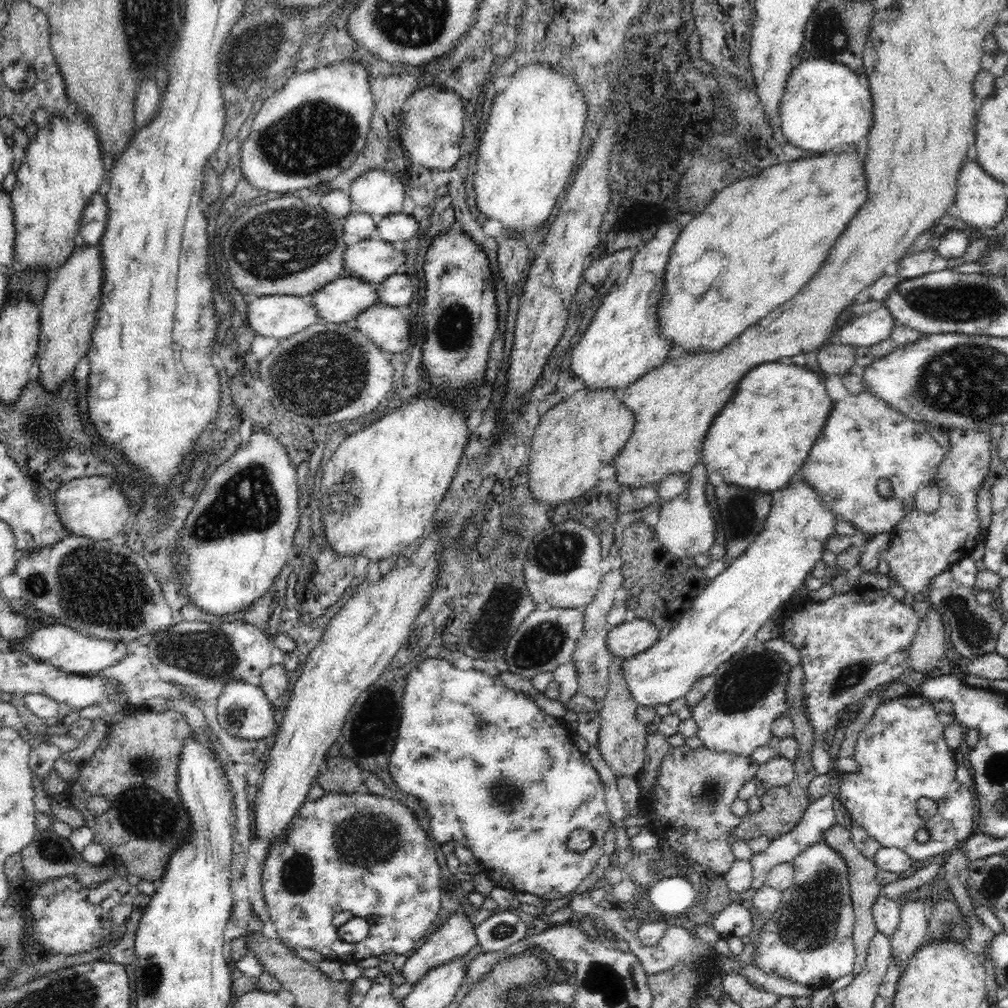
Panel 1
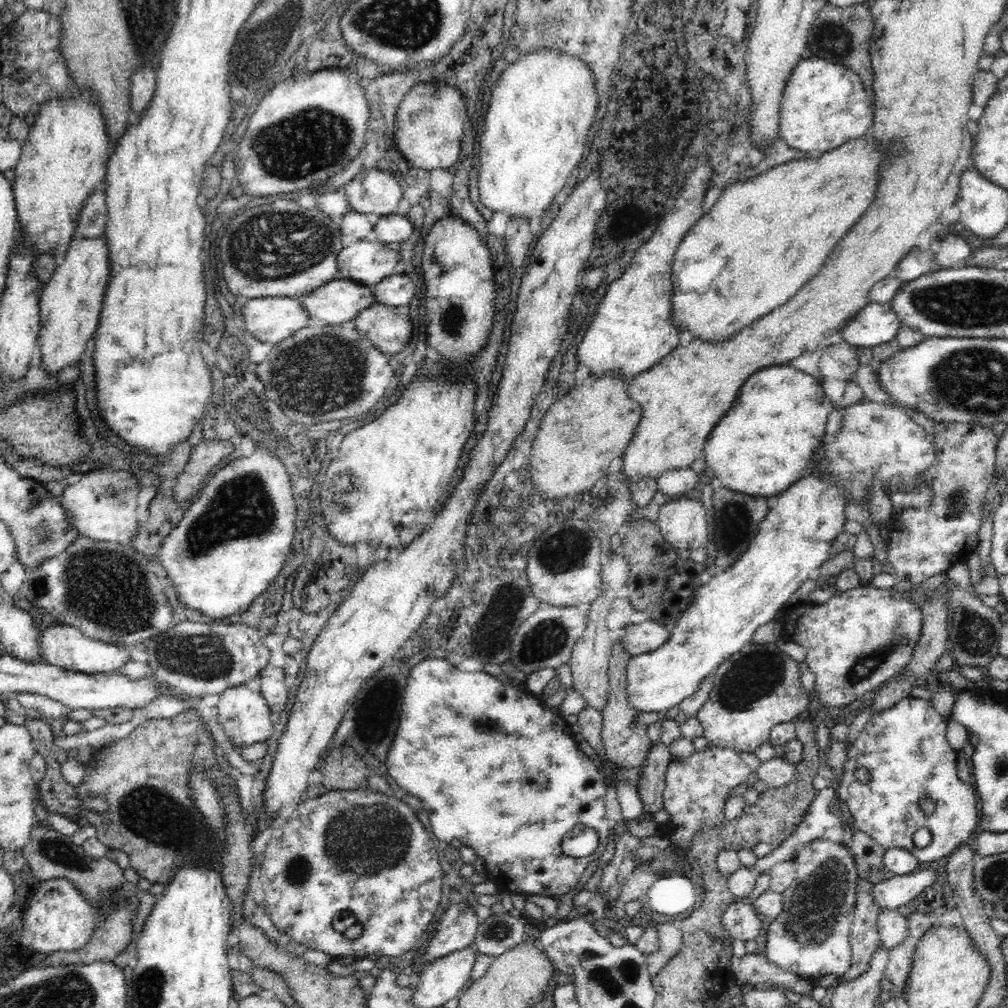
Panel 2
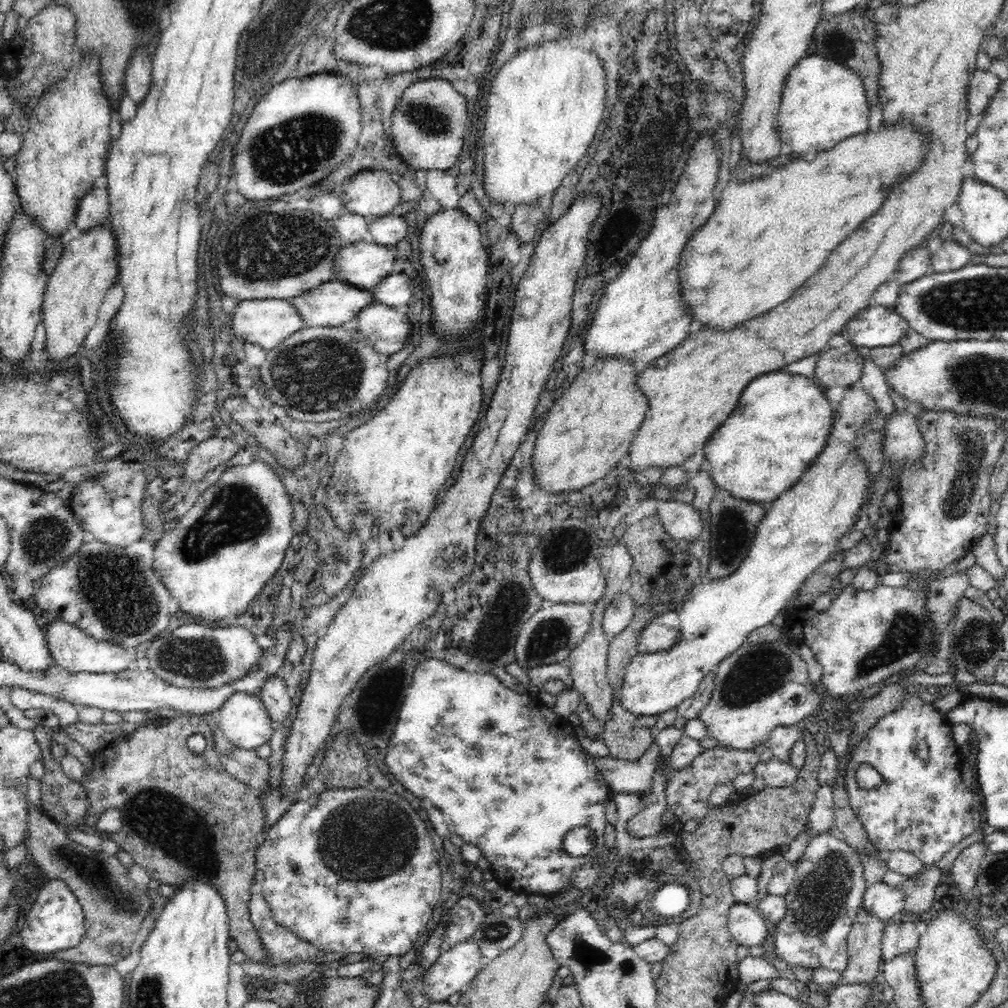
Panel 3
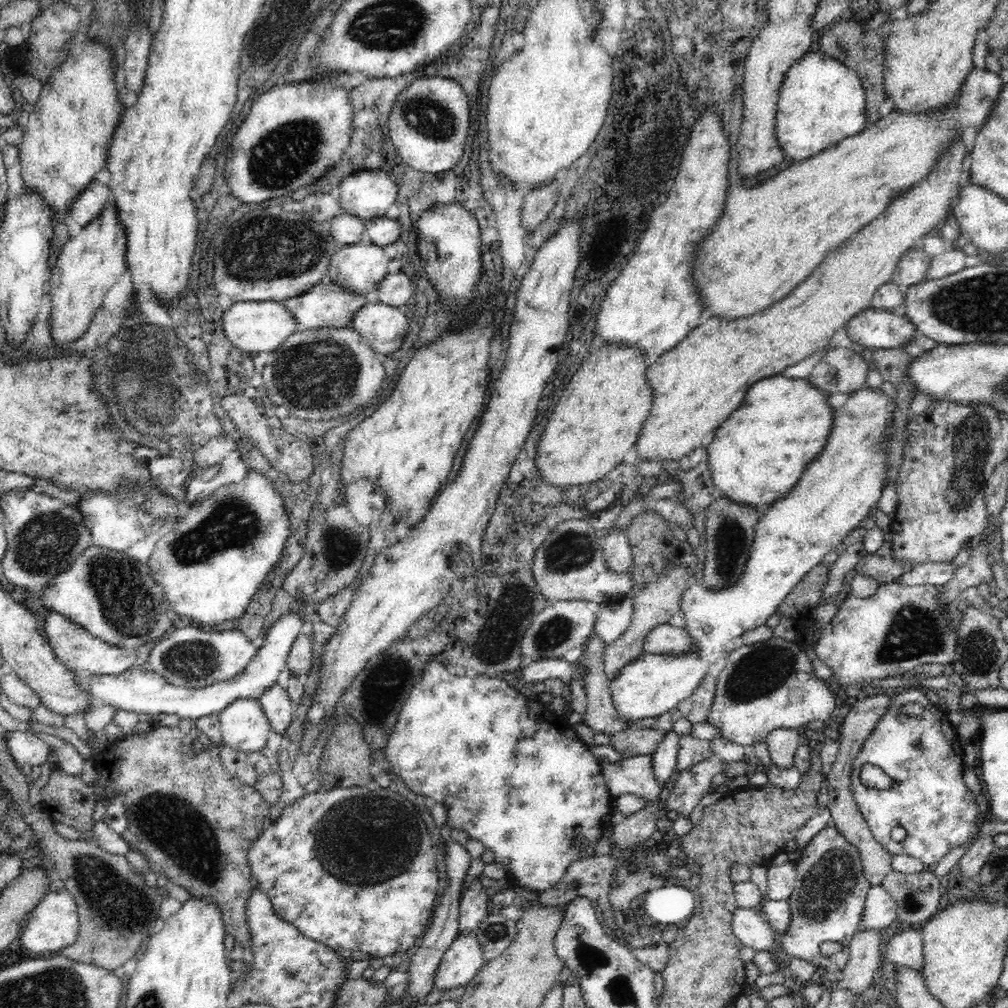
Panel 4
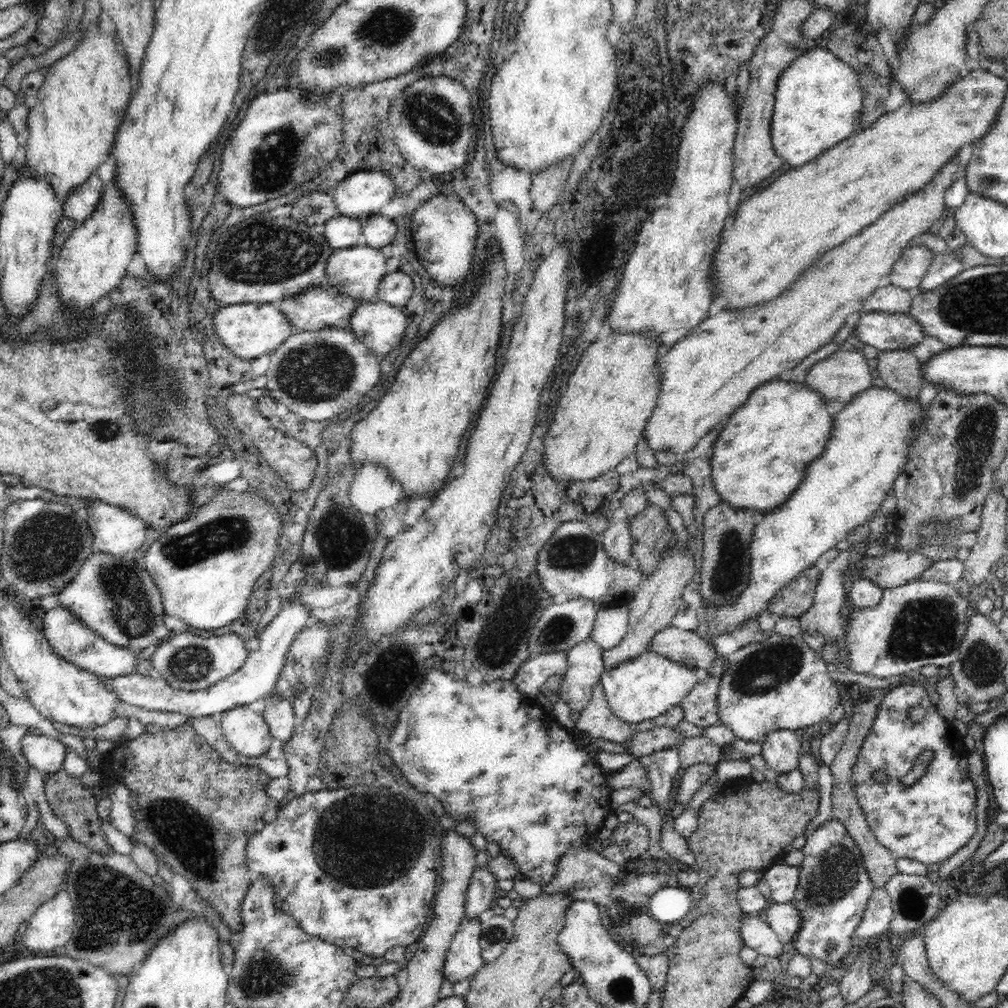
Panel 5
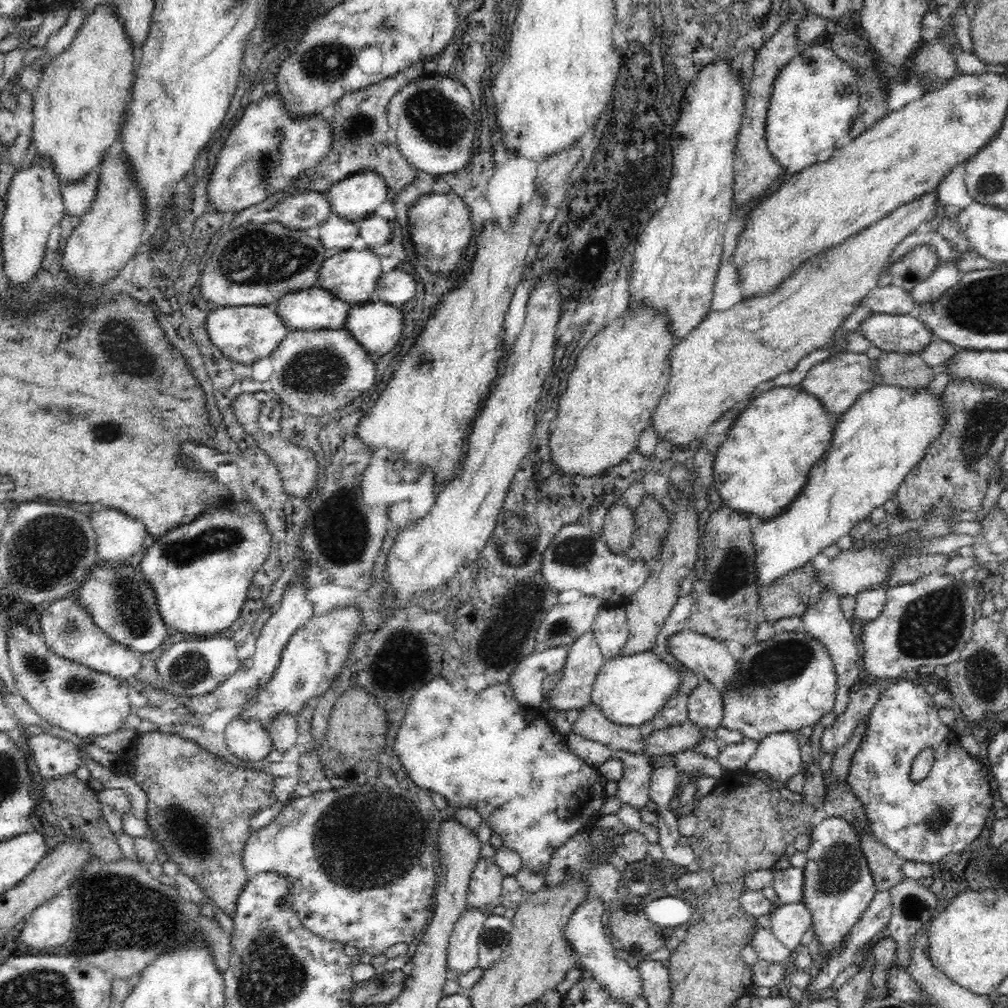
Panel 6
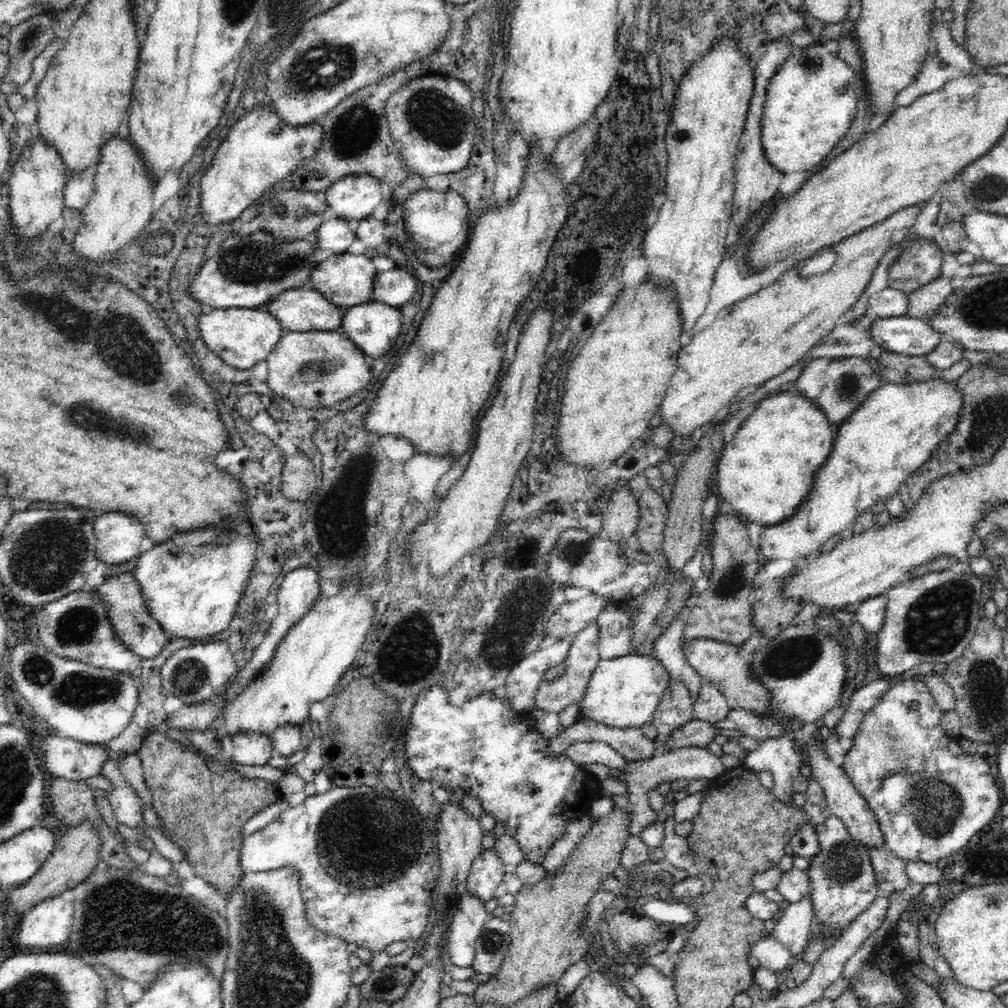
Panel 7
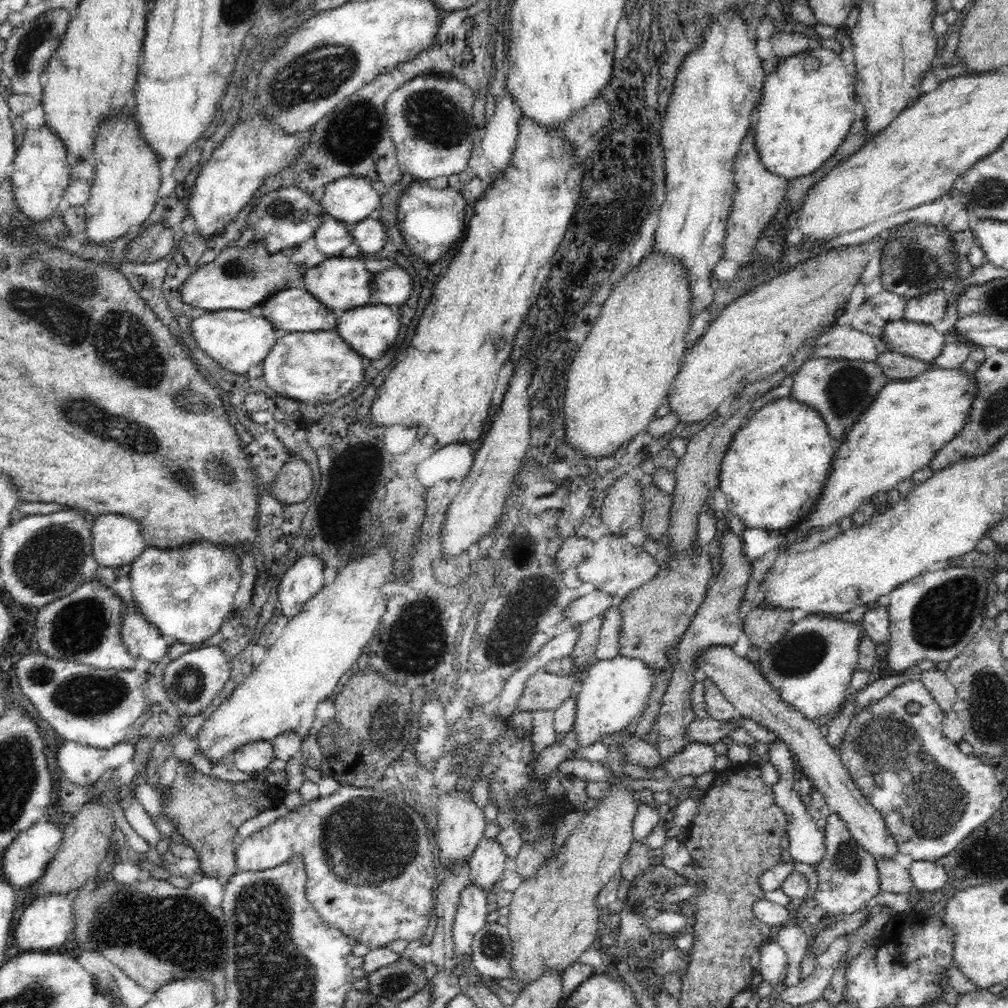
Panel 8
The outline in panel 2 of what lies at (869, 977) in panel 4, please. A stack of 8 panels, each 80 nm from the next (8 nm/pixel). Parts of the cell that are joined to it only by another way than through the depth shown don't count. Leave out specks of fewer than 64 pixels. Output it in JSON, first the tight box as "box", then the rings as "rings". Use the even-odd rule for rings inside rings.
{"box":[842,861,881,982],"rings":[[[855,861],[854,867],[857,871],[857,885],[856,906],[850,934],[852,960],[848,972],[842,976],[848,982],[858,978],[868,968],[875,948],[881,942],[877,925],[880,909],[870,893],[874,883],[868,881],[868,872],[871,868],[868,864],[864,864],[862,868],[862,864],[856,864]]]}

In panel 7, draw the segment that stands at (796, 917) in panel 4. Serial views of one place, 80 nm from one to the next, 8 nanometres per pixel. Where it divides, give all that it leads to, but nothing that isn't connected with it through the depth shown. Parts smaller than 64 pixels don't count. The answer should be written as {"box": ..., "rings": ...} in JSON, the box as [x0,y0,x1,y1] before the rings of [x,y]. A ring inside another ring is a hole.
{"box":[806,813,878,935],"rings":[[[831,813],[816,828],[818,852],[811,858],[806,870],[810,888],[808,895],[823,931],[838,932],[839,935],[878,896],[877,878],[871,865],[868,847],[850,835],[840,818]]]}

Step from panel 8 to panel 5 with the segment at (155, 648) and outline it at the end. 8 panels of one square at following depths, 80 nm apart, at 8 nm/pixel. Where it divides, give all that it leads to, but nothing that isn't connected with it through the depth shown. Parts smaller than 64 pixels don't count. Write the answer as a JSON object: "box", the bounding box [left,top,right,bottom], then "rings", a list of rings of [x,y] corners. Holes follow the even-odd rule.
{"box":[57,551,172,652],"rings":[[[95,551],[89,554],[76,574],[57,592],[58,604],[71,610],[86,627],[104,641],[140,652],[148,646],[160,646],[172,632],[164,623],[162,595],[145,564],[136,560]]]}

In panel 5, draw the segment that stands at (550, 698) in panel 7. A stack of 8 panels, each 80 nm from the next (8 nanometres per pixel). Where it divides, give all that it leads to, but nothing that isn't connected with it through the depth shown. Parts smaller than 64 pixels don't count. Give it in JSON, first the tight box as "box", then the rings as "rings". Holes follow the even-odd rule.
{"box":[558,638,605,711],"rings":[[[592,638],[568,651],[568,671],[563,676],[563,684],[558,694],[571,710],[581,711],[592,698],[595,682],[605,672],[604,652],[602,646]]]}

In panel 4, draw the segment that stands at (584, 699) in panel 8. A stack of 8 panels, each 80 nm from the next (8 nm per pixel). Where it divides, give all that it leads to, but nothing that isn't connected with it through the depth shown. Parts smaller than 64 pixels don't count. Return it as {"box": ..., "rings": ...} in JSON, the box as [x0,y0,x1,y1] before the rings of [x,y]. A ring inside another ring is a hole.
{"box":[608,386,896,722],"rings":[[[864,386],[849,394],[844,406],[834,411],[833,428],[822,452],[810,463],[796,486],[786,496],[762,511],[761,519],[756,525],[752,550],[741,577],[732,586],[717,591],[704,587],[702,582],[692,581],[683,592],[680,608],[686,620],[685,630],[694,639],[697,653],[672,656],[644,651],[632,663],[624,666],[616,678],[608,680],[614,707],[622,718],[626,717],[633,722],[641,718],[654,718],[668,710],[674,710],[692,697],[709,667],[725,656],[727,644],[741,638],[748,630],[765,626],[804,575],[818,566],[828,552],[834,551],[851,530],[869,518],[868,513],[877,506],[886,480],[887,456],[881,449],[885,444],[880,442],[887,427],[893,424],[894,410],[896,403],[881,390]]]}

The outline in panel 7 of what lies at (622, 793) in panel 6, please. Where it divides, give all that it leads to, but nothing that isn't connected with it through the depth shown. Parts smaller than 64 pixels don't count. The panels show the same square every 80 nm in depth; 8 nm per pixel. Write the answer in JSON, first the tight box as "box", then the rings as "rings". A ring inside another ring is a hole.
{"box":[626,746,724,835],"rings":[[[688,746],[688,748],[676,748],[668,751],[667,753],[661,752],[656,756],[642,760],[640,762],[633,762],[626,759],[626,790],[628,790],[629,802],[633,804],[632,822],[628,825],[628,830],[632,835],[640,835],[643,828],[652,824],[656,819],[656,813],[650,803],[648,802],[648,793],[653,792],[655,786],[663,780],[670,782],[681,778],[691,780],[708,779],[715,780],[721,777],[724,772],[720,757],[713,754],[712,751],[706,747]]]}

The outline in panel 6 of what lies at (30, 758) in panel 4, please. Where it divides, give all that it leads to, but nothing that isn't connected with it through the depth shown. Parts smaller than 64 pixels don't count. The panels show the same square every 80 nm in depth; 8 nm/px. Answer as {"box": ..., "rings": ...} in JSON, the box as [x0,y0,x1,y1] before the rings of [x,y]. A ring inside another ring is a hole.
{"box":[24,733,85,779],"rings":[[[42,733],[30,735],[24,741],[28,743],[33,764],[46,779],[72,775],[80,766],[85,766],[77,746],[70,740]]]}

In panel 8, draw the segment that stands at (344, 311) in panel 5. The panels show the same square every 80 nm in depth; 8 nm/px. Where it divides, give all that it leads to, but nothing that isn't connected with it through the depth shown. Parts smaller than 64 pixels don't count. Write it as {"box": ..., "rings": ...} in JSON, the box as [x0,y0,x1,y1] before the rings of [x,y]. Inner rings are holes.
{"box":[256,287,338,334],"rings":[[[290,287],[272,294],[256,312],[270,321],[279,334],[308,333],[337,328],[338,314],[329,312],[304,288]]]}

